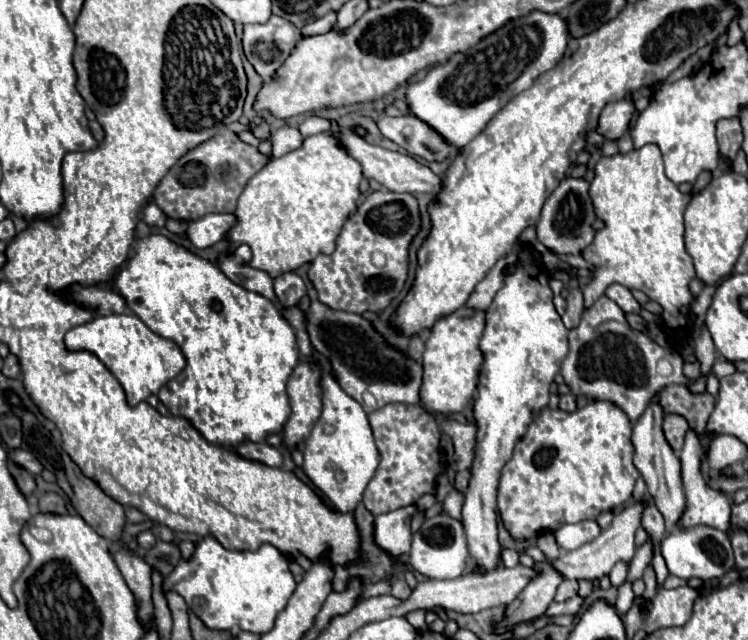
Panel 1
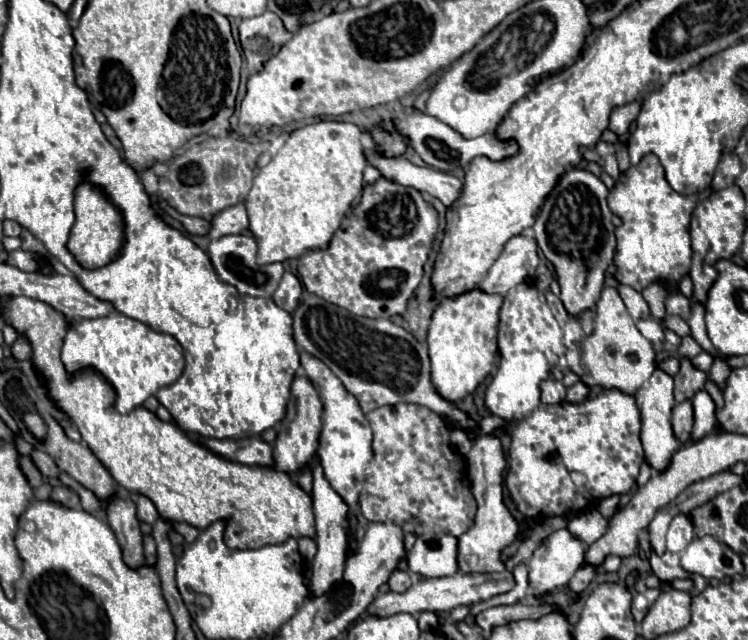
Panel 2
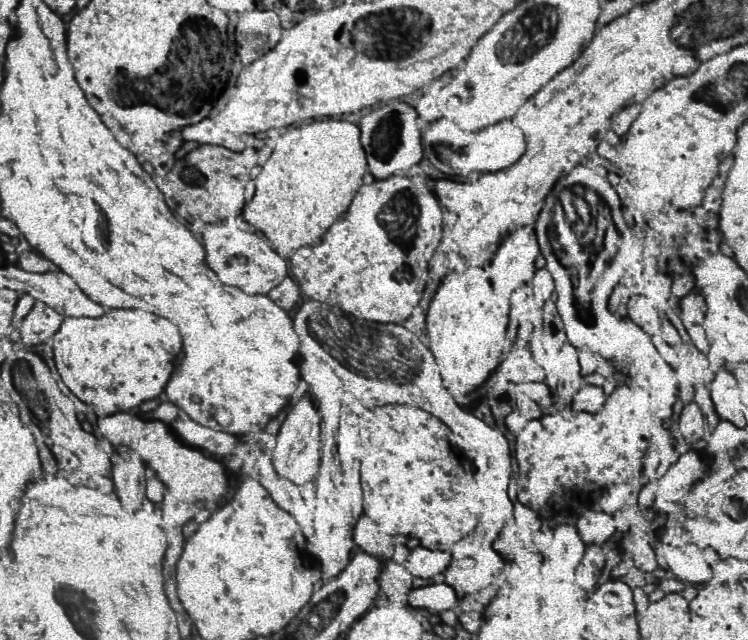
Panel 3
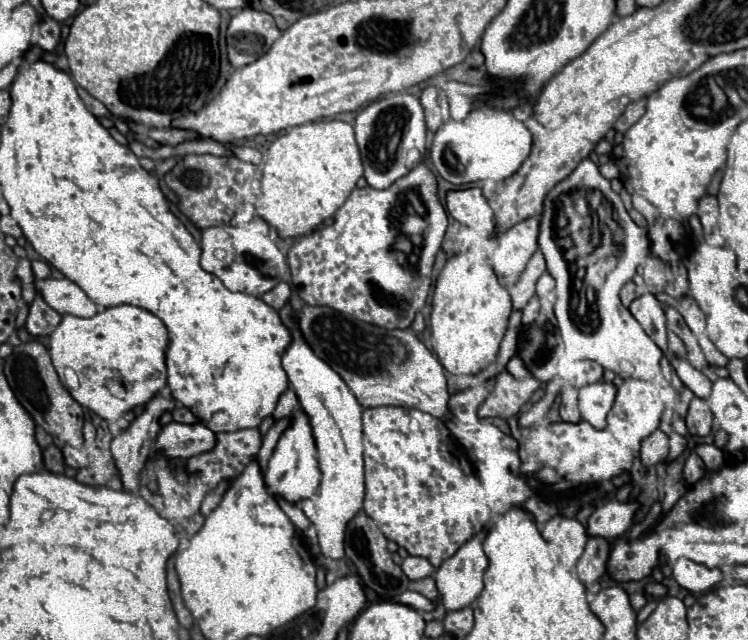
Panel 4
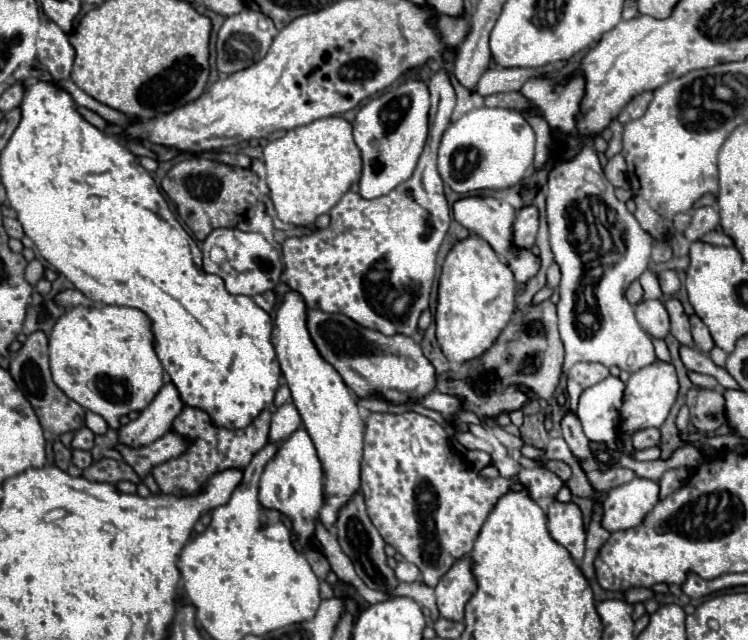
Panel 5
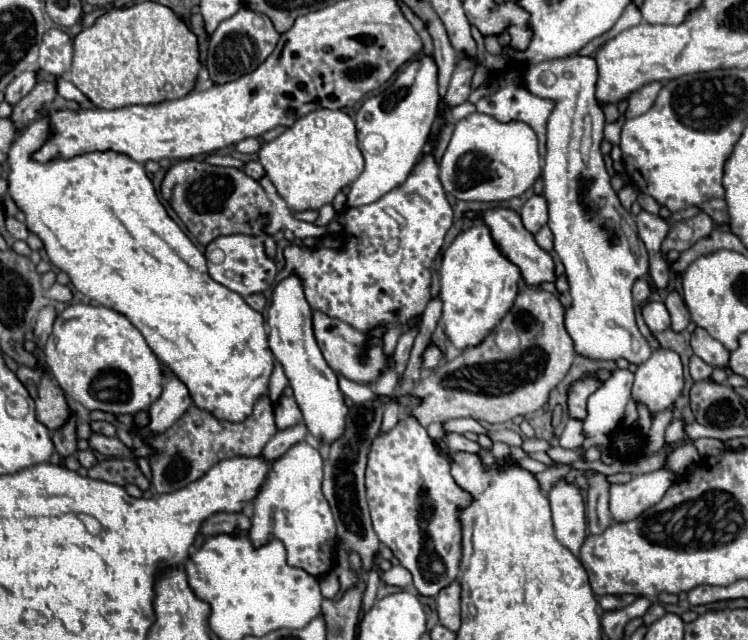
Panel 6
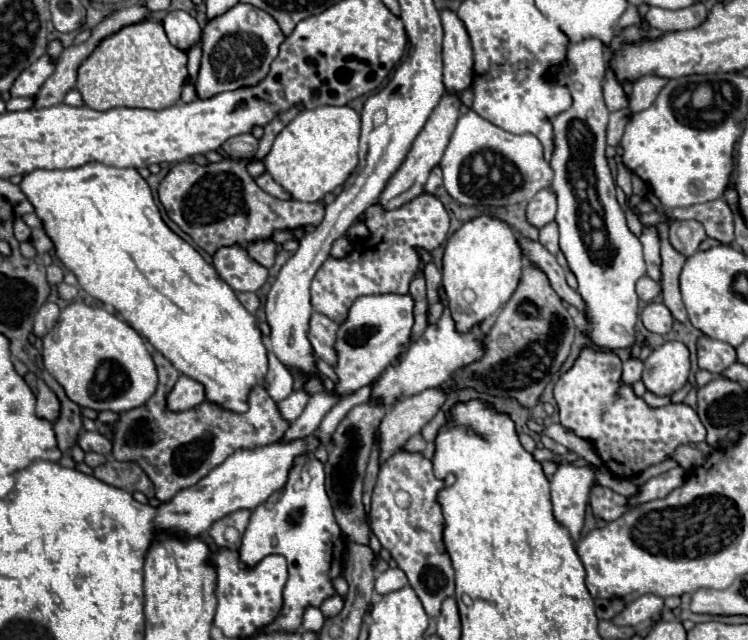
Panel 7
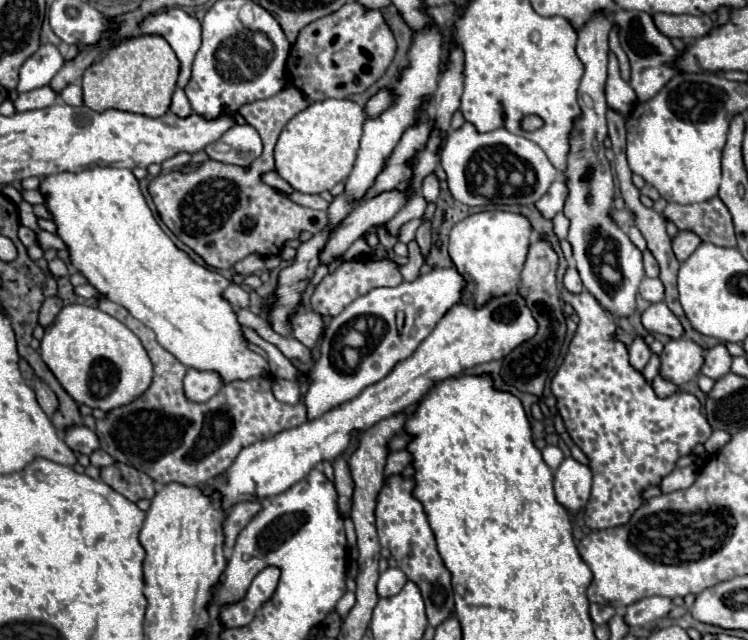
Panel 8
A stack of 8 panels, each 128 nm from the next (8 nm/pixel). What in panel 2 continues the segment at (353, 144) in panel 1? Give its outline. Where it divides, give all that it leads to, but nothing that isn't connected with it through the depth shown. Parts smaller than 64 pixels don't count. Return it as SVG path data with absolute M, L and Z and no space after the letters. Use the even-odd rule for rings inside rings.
M366 150L366 158L386 178L402 186L412 186L418 192L426 192L438 198L444 206L452 206L460 198L462 180L448 172L434 170L430 166L416 166L406 158L384 158L376 150Z

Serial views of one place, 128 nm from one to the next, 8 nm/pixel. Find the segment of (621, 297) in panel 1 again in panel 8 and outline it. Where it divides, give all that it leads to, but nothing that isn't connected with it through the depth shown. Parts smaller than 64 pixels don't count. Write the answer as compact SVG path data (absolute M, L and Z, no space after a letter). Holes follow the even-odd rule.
M664 302L650 304L642 314L642 324L646 330L664 334L668 338L682 338L684 336L684 328L682 328L680 320L670 312L670 308Z

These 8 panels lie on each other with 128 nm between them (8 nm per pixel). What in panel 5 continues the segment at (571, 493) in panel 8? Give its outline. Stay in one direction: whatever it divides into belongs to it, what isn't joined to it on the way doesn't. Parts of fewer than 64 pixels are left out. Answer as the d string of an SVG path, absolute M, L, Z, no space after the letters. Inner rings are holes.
M554 498L548 506L548 530L550 536L562 544L580 566L586 550L586 530L580 508L574 502L558 502Z

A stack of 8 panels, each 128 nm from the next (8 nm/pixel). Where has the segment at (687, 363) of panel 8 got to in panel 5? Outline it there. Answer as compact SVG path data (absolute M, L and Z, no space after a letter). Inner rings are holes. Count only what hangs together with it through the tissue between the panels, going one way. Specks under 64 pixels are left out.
M656 360L648 368L642 368L642 370L634 372L630 376L630 380L626 382L626 390L624 390L624 406L622 406L620 430L632 434L632 432L642 430L642 428L662 426L662 422L666 420L672 404L676 402L678 388L680 388L680 384L678 384L676 368L674 368L672 362Z

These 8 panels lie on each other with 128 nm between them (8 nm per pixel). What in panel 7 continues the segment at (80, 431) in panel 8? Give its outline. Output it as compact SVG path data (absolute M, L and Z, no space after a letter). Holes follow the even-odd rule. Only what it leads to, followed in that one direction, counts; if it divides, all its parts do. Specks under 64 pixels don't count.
M84 430L78 436L78 446L84 452L98 452L98 454L110 454L110 448L112 448L106 436L102 436L100 432L88 432L88 430Z

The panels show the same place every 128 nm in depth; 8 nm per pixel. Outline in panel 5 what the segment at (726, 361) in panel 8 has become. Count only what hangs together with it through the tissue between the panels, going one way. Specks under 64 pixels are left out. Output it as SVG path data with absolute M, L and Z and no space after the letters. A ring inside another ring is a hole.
M690 316L690 324L692 324L692 338L694 338L694 344L700 352L704 354L710 354L710 350L716 346L708 328L704 326L704 322L698 318L698 316Z

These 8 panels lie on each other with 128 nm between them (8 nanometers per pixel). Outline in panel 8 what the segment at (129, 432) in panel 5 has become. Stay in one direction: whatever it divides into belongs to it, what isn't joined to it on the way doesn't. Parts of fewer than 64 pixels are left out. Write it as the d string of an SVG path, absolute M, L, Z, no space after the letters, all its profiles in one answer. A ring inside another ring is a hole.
M190 368L184 378L184 392L194 402L210 400L224 386L218 372L200 372Z

